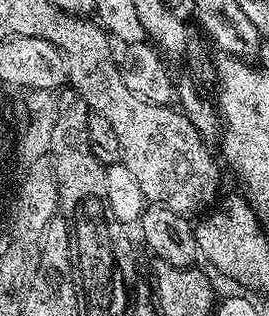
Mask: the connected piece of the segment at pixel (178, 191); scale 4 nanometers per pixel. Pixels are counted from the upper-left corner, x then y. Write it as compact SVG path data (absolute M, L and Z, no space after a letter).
M91 20L86 25L74 25L74 33L50 33L46 40L52 42L61 51L73 72L75 69L78 73L90 73L88 104L91 110L110 126L110 130L114 133L114 138L118 144L121 164L126 165L128 171L132 171L136 183L140 183L140 191L147 202L168 207L168 211L191 215L190 213L196 212L197 209L204 208L202 210L205 210L219 196L218 169L214 166L209 151L206 150L207 142L202 134L198 132L198 128L186 118L185 113L177 108L152 105L144 98L137 97L122 82L120 71L114 69L114 60L110 50L110 37L101 24Z

